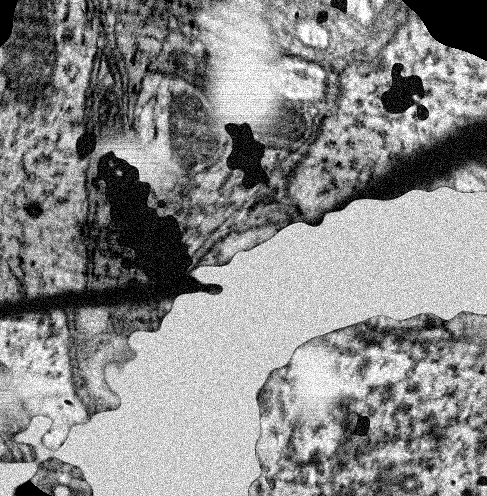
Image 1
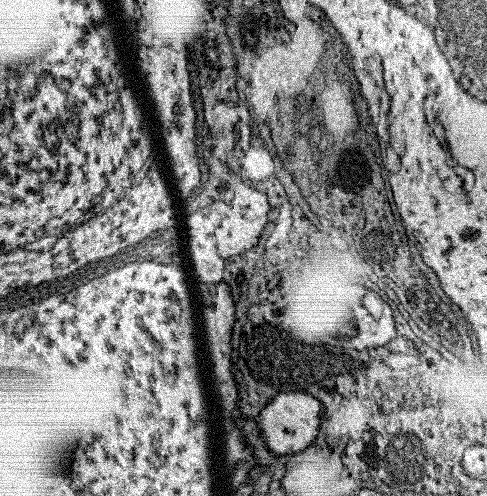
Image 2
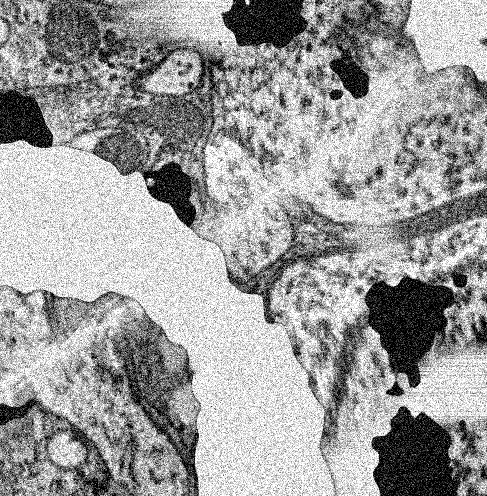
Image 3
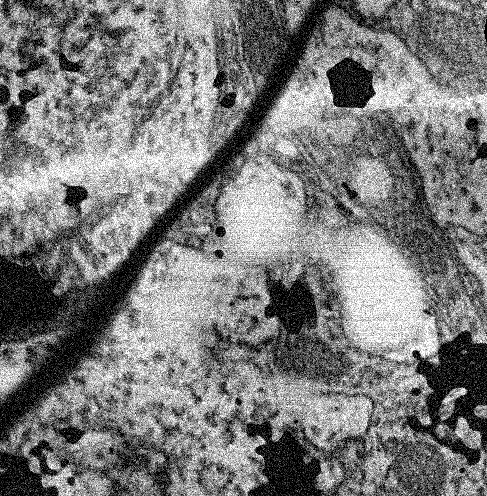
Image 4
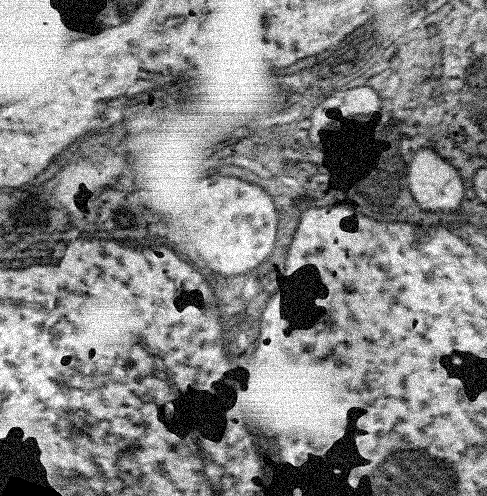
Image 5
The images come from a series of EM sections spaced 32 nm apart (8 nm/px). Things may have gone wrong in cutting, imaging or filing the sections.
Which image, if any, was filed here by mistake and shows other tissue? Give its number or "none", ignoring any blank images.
none

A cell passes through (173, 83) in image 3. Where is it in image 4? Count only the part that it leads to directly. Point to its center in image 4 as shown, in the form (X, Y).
(329, 420)

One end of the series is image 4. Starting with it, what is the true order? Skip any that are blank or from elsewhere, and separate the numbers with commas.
4, 3, 5, 2, 1

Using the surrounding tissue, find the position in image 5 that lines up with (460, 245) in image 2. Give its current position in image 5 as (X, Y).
(274, 32)

